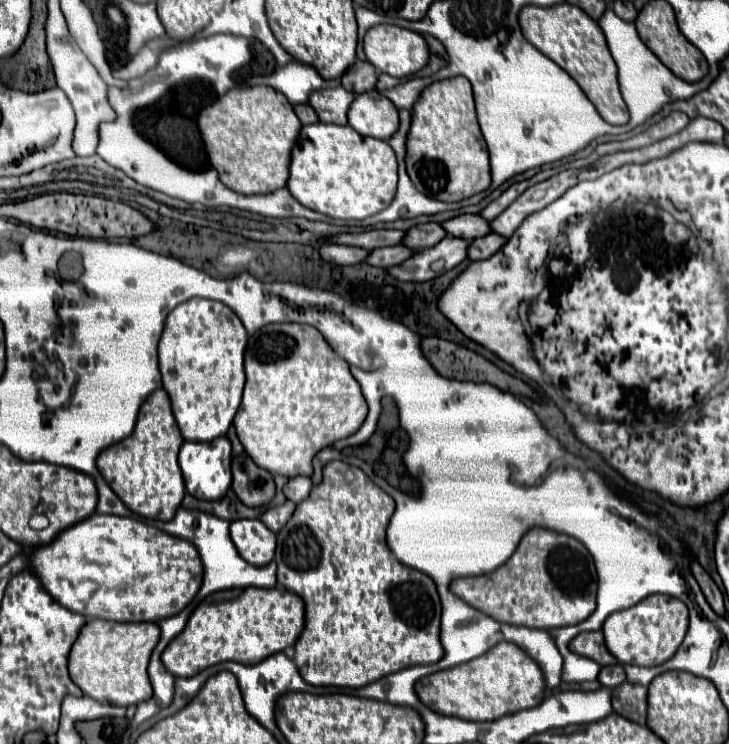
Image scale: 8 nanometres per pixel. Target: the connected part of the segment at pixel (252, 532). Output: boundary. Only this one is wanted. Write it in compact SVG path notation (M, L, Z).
M261 520L231 522L231 538L239 554L253 566L265 566L275 556L277 536Z

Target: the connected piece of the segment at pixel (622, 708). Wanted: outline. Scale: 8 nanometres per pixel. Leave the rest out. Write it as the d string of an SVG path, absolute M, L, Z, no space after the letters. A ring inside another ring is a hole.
M623 682L613 688L613 710L633 722L645 724L647 720L647 688L641 684Z

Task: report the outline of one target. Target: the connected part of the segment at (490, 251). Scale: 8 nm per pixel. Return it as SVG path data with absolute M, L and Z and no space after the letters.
M487 234L485 238L471 240L469 244L469 260L487 260L491 258L497 250L501 250L507 244L509 238L501 234Z

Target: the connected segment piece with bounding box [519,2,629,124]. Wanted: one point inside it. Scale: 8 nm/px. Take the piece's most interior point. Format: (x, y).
(566, 34)

